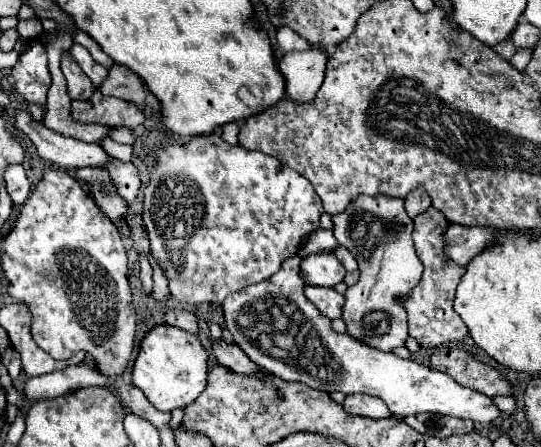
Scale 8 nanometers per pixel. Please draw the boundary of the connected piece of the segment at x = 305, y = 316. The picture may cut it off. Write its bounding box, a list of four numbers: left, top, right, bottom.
[223,255,501,423]

